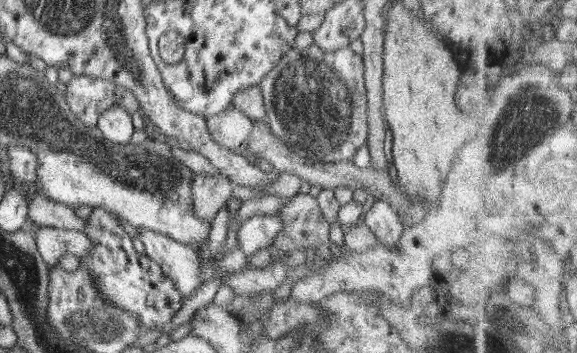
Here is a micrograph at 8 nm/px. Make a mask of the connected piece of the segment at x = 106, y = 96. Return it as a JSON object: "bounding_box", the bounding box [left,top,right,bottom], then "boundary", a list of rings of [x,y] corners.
{"bounding_box":[65,75,115,128],"boundary":[[[73,75],[67,84],[65,100],[76,118],[96,128],[98,117],[114,105],[115,84],[90,75]]]}

